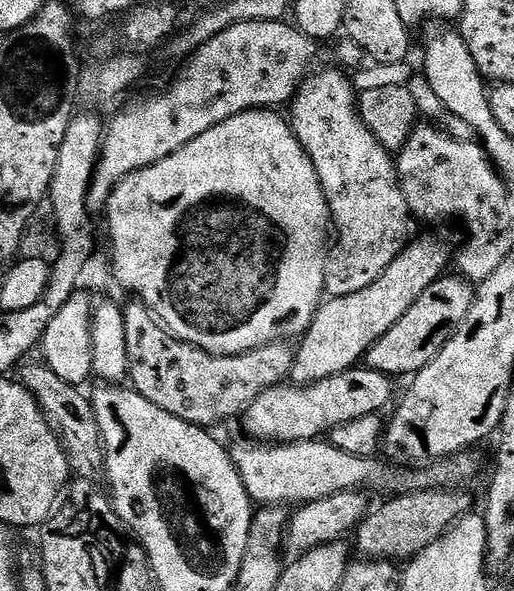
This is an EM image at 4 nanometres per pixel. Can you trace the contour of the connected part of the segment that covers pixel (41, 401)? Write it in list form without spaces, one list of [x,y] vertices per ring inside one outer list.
[[[46,363],[38,364],[24,364],[18,370],[19,384],[24,385],[31,392],[33,399],[47,416],[51,429],[63,444],[63,450],[71,464],[72,474],[80,481],[98,482],[105,473],[105,455],[101,431],[97,427],[97,415],[91,406],[91,397],[83,394],[84,390],[80,386],[65,383],[65,379],[56,375]]]

